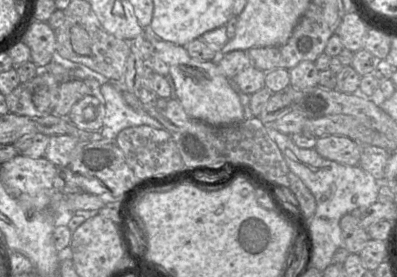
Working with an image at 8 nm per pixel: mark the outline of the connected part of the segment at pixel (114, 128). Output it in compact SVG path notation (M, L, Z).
M101 83L100 95L100 101L105 107L105 117L99 133L105 141L114 142L118 134L126 128L149 126L164 129L158 120L145 111L136 111L129 106L114 83Z

